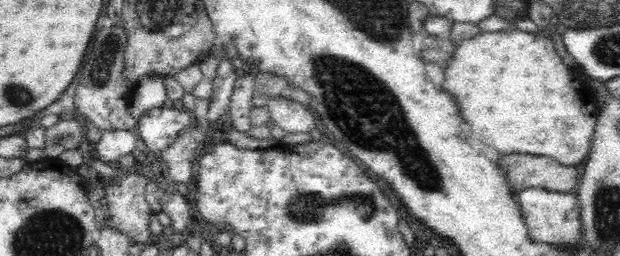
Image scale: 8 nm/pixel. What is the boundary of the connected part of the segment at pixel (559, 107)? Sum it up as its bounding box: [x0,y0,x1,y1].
[440,28,597,167]

